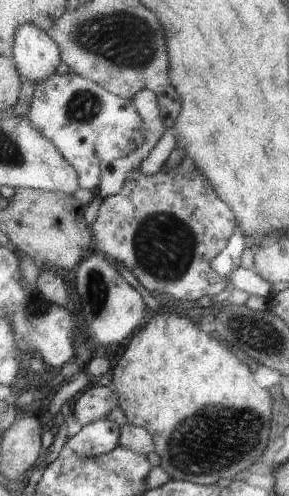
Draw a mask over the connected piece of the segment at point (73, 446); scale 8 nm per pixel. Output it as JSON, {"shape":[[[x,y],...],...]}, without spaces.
{"shape":[[[100,419],[87,424],[77,435],[70,436],[67,447],[79,457],[99,457],[120,446],[122,427],[117,422]]]}

